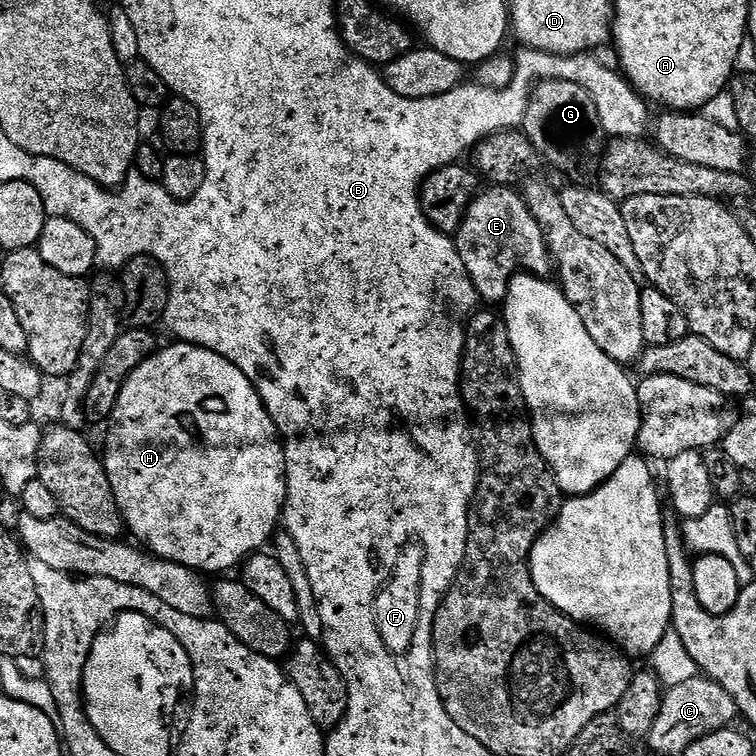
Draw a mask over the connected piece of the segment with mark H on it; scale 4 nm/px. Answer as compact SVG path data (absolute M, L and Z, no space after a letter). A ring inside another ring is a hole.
M172 342L169 348L161 347L152 357L142 362L134 374L122 386L122 394L118 394L118 402L112 411L112 419L107 425L108 449L102 452L104 469L110 478L110 486L116 495L116 505L124 519L124 527L129 533L137 536L139 543L153 556L161 560L169 560L175 564L181 564L191 568L193 572L204 573L220 572L216 574L228 574L231 568L239 569L249 556L261 551L264 543L273 539L278 525L284 514L284 503L288 497L288 483L286 482L286 454L284 442L280 438L280 431L276 423L270 418L258 390L222 354L214 354L210 350L198 347L197 344Z

